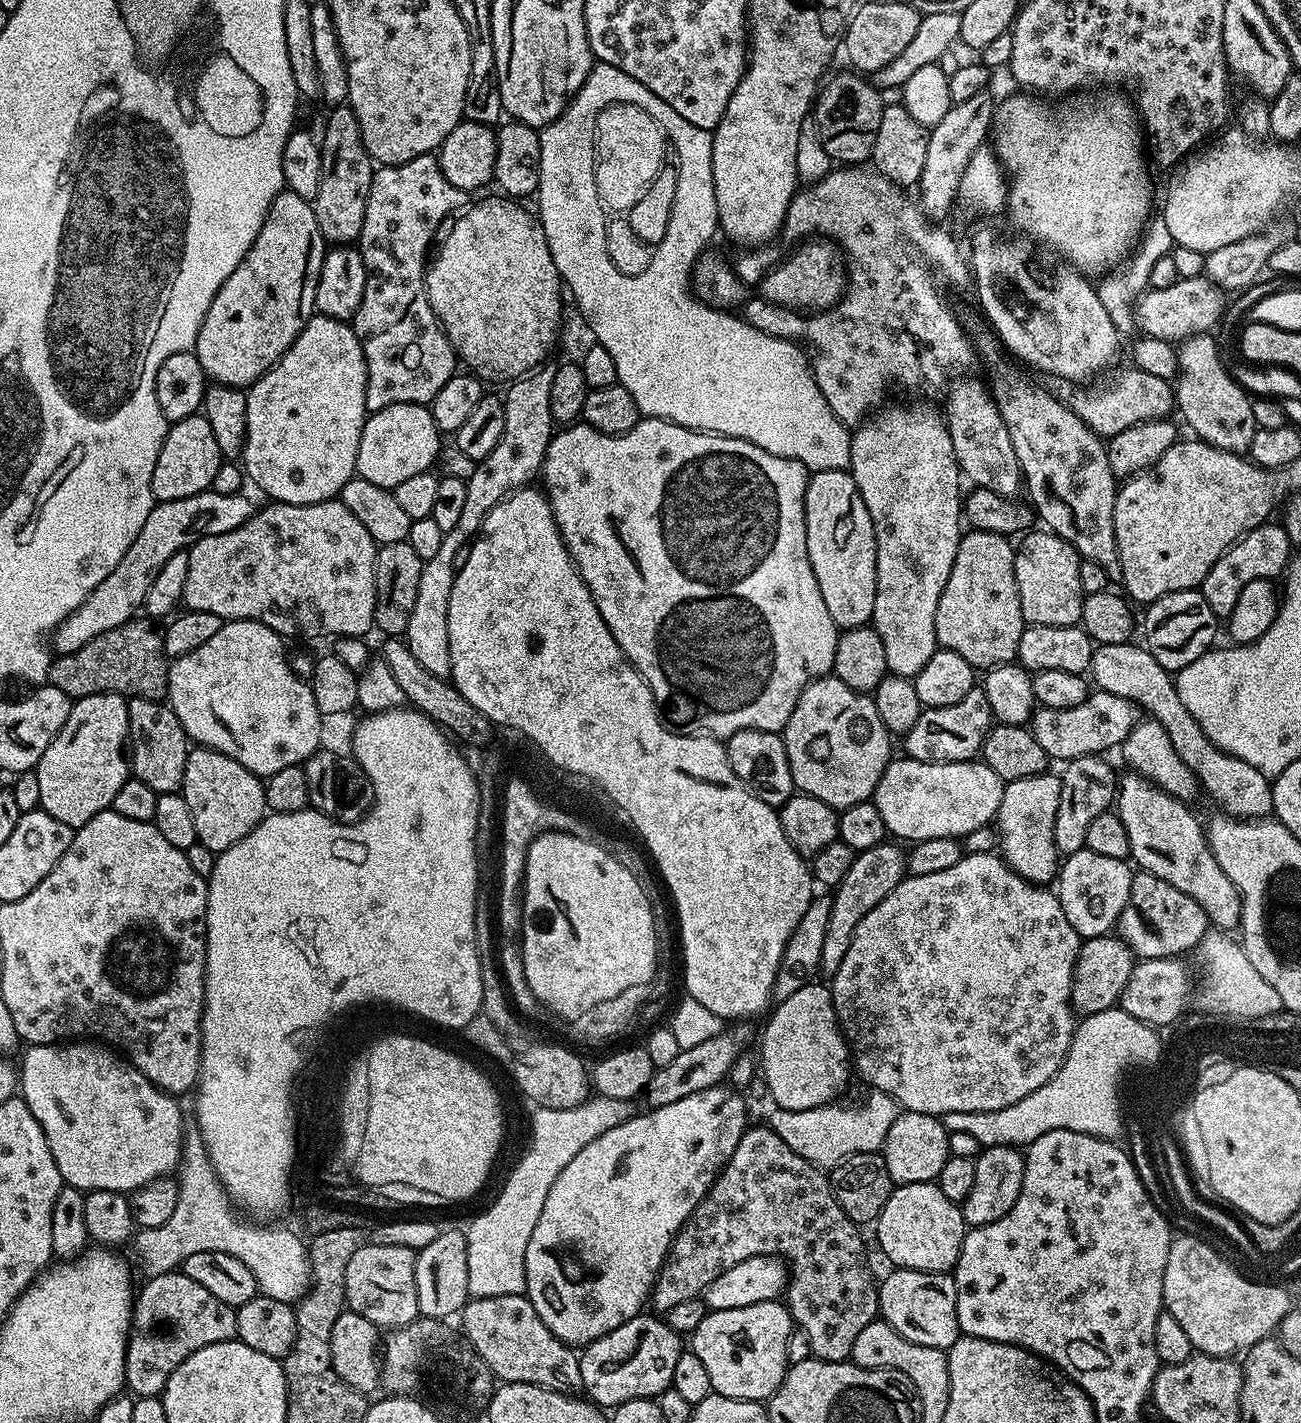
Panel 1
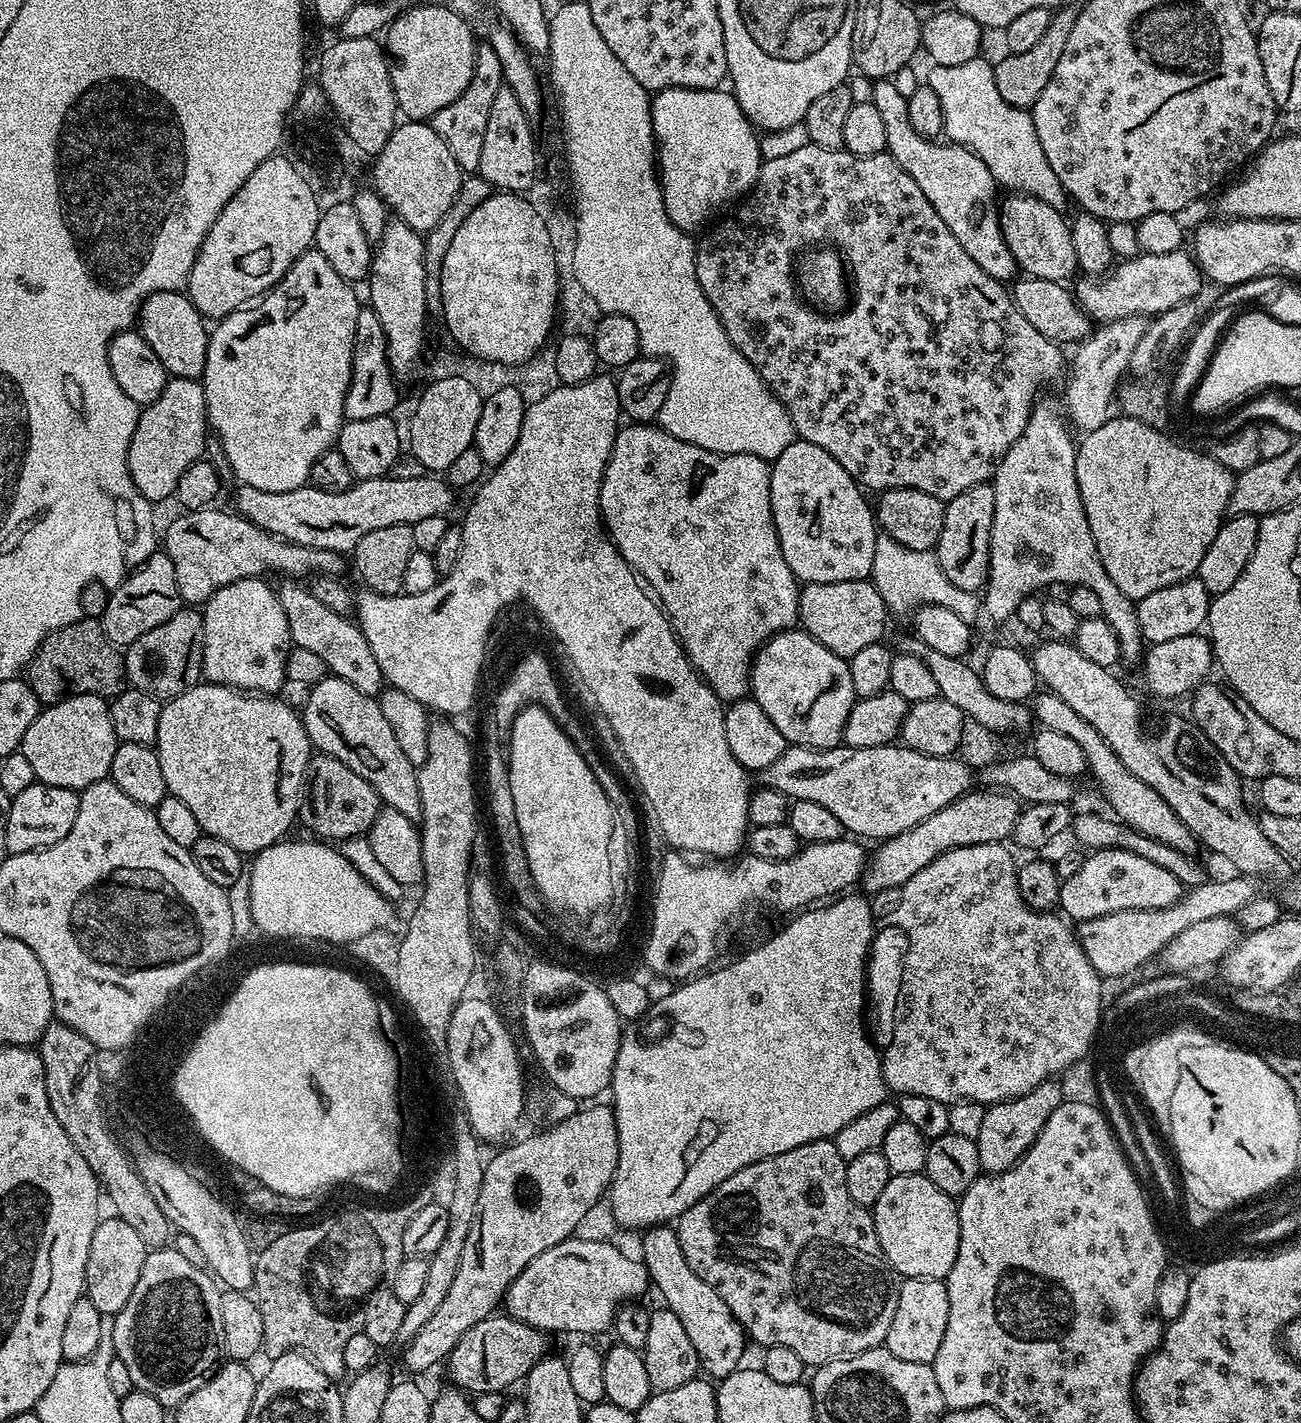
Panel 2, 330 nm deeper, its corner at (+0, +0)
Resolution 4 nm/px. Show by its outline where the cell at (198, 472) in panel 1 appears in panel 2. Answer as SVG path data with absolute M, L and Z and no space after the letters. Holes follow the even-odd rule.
M190 378L169 379L160 397L141 411L134 438L130 438L128 473L134 486L138 486L149 502L175 497L178 478L182 478L188 467L205 455L209 440L203 383Z

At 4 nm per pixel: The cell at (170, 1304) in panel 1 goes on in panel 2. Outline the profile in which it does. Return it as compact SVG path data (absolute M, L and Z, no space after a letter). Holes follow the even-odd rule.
M165 1246L157 1248L145 1255L142 1274L138 1274L138 1286L134 1286L134 1294L130 1294L130 1302L126 1302L126 1306L122 1306L122 1310L111 1317L112 1351L114 1356L121 1359L123 1365L127 1367L127 1373L130 1374L130 1378L133 1380L134 1389L146 1394L154 1394L154 1398L158 1398L158 1402L162 1402L166 1406L179 1406L186 1397L194 1394L194 1390L198 1390L198 1386L202 1386L212 1377L213 1372L220 1367L226 1356L224 1335L222 1334L220 1294L221 1289L218 1287L217 1281L204 1268L190 1266L190 1262L186 1262L186 1258L182 1258L182 1254L178 1254L175 1247Z

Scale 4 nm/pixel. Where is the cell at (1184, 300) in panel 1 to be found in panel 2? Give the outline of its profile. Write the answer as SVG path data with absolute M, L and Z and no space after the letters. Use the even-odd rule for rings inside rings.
M1008 194L1008 196L999 201L1000 210L1000 229L1006 238L1006 246L1010 254L1016 260L1017 269L1020 269L1025 275L1038 278L1046 278L1048 281L1067 281L1073 273L1077 273L1076 255L1074 254L1074 242L1072 241L1072 225L1066 219L1061 209L1050 206L1033 196L1023 194Z

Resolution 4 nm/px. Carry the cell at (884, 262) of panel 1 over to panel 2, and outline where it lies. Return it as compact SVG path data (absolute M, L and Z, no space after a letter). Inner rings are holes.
M809 142L802 146L800 150L791 151L790 154L783 155L782 158L764 160L760 166L760 173L756 179L755 188L752 189L750 194L745 195L735 205L735 208L736 212L730 213L721 224L713 223L703 233L705 236L702 238L699 237L696 245L698 282L710 302L710 306L718 314L718 318L730 338L730 342L734 342L734 346L747 358L750 366L754 366L754 370L763 378L764 383L771 388L772 393L780 399L782 406L790 414L792 424L796 427L797 437L806 442L814 442L814 446L822 446L822 450L826 450L826 454L830 454L835 458L852 475L853 480L860 485L861 489L869 490L868 488L873 488L873 493L876 494L886 492L889 488L913 488L914 490L922 490L934 498L947 502L958 494L962 494L962 490L966 490L970 486L991 481L992 477L996 474L996 467L1002 462L1002 458L1008 453L1010 446L1014 446L1014 442L1018 442L1022 430L1026 430L1026 422L1032 413L1032 406L1041 395L1040 387L1043 384L1050 383L1051 380L1058 379L1060 371L1062 371L1062 376L1066 368L1066 356L1064 360L1063 354L1060 353L1061 345L1057 341L1047 340L1042 334L1038 334L1038 330L1034 330L1034 326L1030 326L1030 322L1026 322L1026 318L1018 311L1016 303L1012 301L1009 289L1001 281L995 280L990 274L986 274L986 271L982 270L981 266L978 266L978 262L974 262L974 258L970 258L970 254L966 254L966 250L962 250L962 246L958 243L958 238L954 238L954 234L950 234L950 226L946 226L946 222L942 222L942 218L938 218L938 210L934 210L934 206L930 206L930 198L926 198L926 194L922 194L922 189L918 187L918 182L914 182L914 178L910 178L910 174L906 174L906 170L902 170L902 166L898 166L898 162L893 156L889 156L887 151L879 152L873 156L855 156L843 150L826 150L822 146ZM824 245L831 246L841 257L846 258L846 268L850 273L850 288L852 291L850 303L847 307L837 311L835 314L826 314L830 316L819 316L815 312L817 309L811 303L806 302L805 297L798 291L798 284L793 276L794 260L792 264L792 255L795 252L798 252L797 254L803 253L813 246Z

